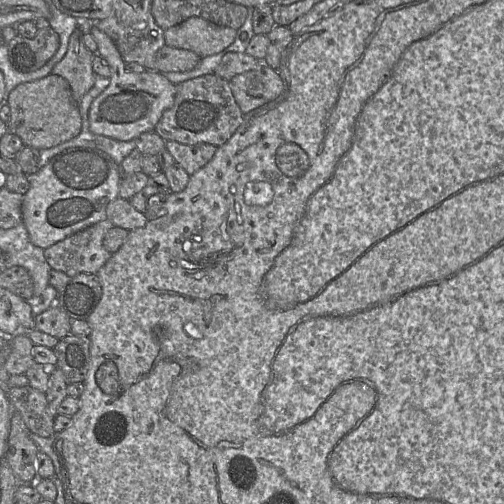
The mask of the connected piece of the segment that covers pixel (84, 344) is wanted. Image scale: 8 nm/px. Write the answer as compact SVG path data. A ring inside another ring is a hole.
M69 333L58 340L53 350L57 356L57 367L63 372L67 385L83 382L89 369L89 337Z

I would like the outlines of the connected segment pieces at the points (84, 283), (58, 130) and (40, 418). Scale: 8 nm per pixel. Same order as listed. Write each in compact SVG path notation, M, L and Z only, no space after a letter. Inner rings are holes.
M79 273L57 290L56 305L71 320L86 320L102 295L100 279L94 273Z
M49 74L21 83L8 94L6 103L10 107L8 132L19 136L24 146L39 150L52 148L76 137L81 131L79 103L73 98L69 83L60 76Z
M30 385L10 387L7 397L31 433L41 437L54 435L54 418L49 413L45 392Z

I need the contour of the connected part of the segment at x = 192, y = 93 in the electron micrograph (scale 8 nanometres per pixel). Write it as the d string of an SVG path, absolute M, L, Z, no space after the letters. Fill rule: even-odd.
M207 74L176 85L174 103L171 108L164 111L154 132L165 141L176 141L185 145L207 143L218 147L236 132L243 116L229 81L216 74Z

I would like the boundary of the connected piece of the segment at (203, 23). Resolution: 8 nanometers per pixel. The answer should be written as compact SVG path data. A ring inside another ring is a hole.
M191 17L164 31L165 44L190 50L201 58L218 54L230 46L238 31L216 25L201 17Z

